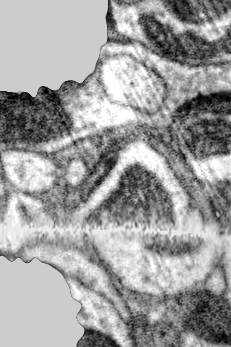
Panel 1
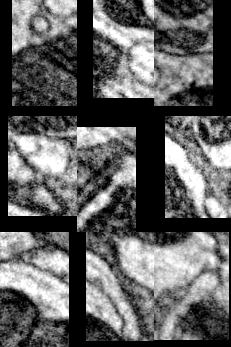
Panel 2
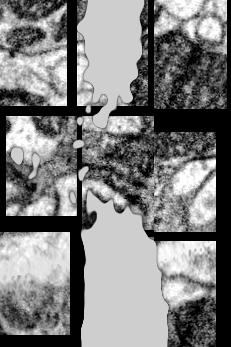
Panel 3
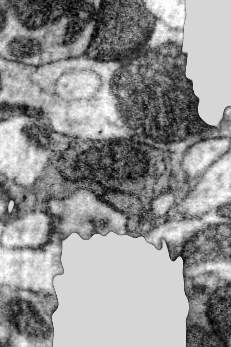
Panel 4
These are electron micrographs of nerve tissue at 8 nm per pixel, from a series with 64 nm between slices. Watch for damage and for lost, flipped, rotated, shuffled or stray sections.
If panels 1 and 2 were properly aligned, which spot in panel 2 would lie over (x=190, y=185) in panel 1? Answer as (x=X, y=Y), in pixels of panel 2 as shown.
(x=208, y=171)

